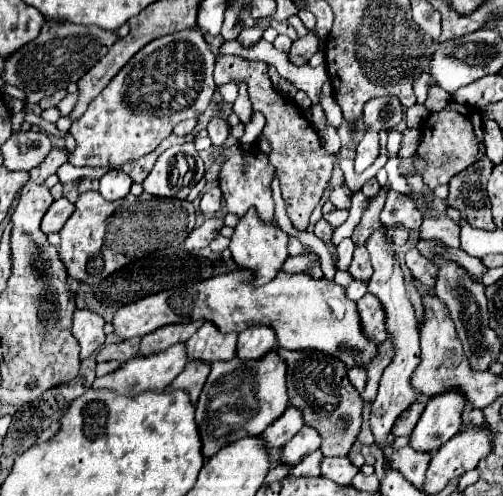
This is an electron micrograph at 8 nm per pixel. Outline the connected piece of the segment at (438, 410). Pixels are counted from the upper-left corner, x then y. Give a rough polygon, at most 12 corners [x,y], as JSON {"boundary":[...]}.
{"boundary":[[439,393],[411,433],[435,451],[461,429],[465,397]]}

